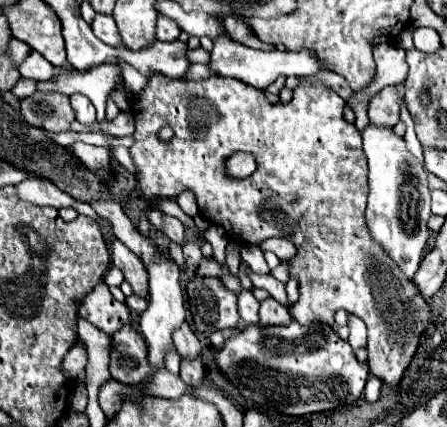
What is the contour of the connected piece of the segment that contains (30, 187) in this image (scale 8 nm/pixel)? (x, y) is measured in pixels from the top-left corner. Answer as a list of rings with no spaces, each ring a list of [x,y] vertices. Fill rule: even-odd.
[[[29,179],[27,183],[19,183],[17,191],[19,191],[21,199],[27,199],[31,203],[51,205],[55,209],[71,207],[79,215],[87,215],[87,217],[93,220],[99,219],[99,216],[89,204],[73,199],[71,195],[67,195],[65,191],[61,191],[57,185],[53,185],[49,179]]]

